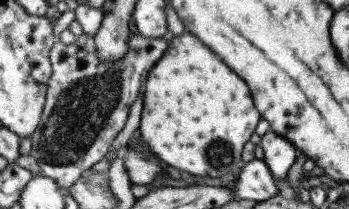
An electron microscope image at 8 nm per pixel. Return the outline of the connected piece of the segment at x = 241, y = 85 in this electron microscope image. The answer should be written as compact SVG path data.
M185 31L171 37L169 48L160 62L149 74L145 88L145 108L141 122L143 142L147 142L151 152L155 152L157 158L165 162L165 166L175 167L183 175L219 178L240 170L245 164L242 158L245 146L255 133L259 120L264 118L251 96L248 81L237 76L215 51L209 50L208 45L203 44L200 37L191 32Z

